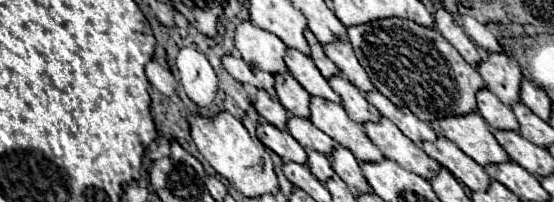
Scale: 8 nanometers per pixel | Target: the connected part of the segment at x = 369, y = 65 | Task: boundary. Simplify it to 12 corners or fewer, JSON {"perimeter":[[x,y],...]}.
{"perimeter":[[348,27],[372,85],[432,121],[476,111],[484,79],[436,29]]}

